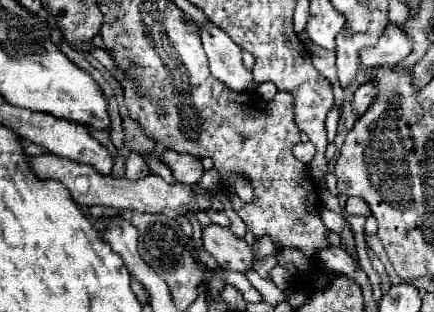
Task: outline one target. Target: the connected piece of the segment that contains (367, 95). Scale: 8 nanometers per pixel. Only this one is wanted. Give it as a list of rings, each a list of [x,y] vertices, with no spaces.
[[[361,84],[361,86],[355,90],[355,94],[353,94],[353,102],[351,102],[355,116],[361,116],[361,114],[369,108],[373,96],[375,96],[375,88],[373,88],[373,84]]]

